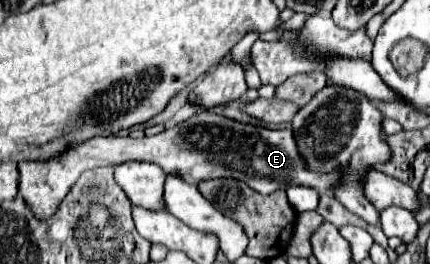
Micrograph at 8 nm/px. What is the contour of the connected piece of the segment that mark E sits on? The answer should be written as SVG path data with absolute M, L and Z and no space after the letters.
M201 112L155 136L145 136L145 138L131 138L131 136L99 138L97 136L73 148L73 152L65 152L61 160L49 160L45 164L21 162L19 194L23 196L33 216L39 222L45 222L51 216L55 216L59 204L67 196L69 188L77 182L81 172L97 166L119 166L133 160L159 164L165 170L165 174L177 172L189 184L199 184L201 180L209 180L209 178L233 176L237 180L245 180L253 190L261 194L271 194L277 188L285 190L289 184L303 184L303 186L317 188L319 192L327 192L337 182L337 174L309 172L305 164L301 164L289 128L267 130L259 126L239 124L235 120L217 114Z

